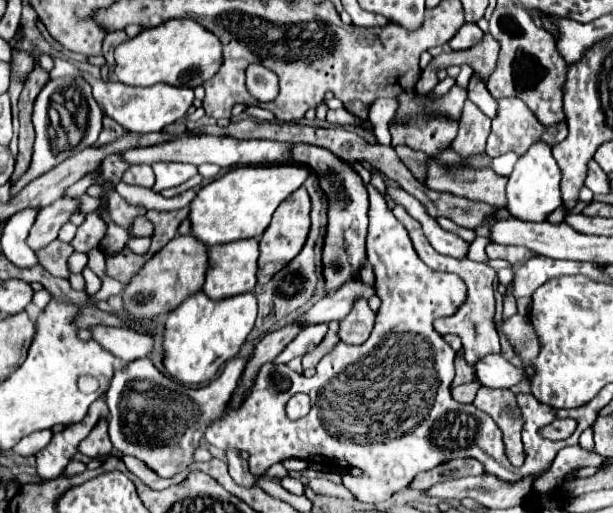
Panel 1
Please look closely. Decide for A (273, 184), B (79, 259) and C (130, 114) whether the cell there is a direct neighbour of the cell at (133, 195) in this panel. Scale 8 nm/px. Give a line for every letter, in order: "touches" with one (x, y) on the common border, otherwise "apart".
A: touches (192, 198)
B: apart
C: apart

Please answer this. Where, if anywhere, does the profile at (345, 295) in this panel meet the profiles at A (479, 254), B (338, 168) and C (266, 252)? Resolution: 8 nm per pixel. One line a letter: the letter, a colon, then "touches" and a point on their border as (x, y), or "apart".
A: apart
B: touches (343, 284)
C: apart

